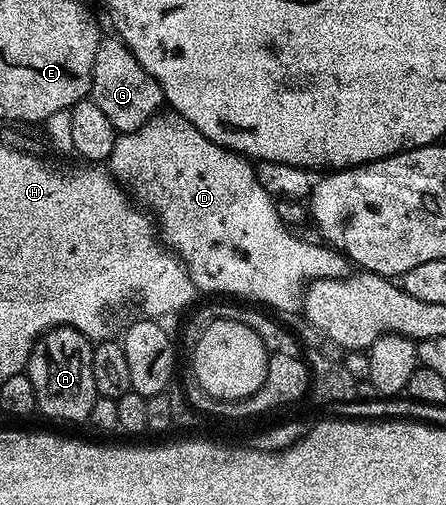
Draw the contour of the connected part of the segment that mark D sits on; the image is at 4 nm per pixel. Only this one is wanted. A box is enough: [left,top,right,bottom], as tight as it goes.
[106,114,350,313]

